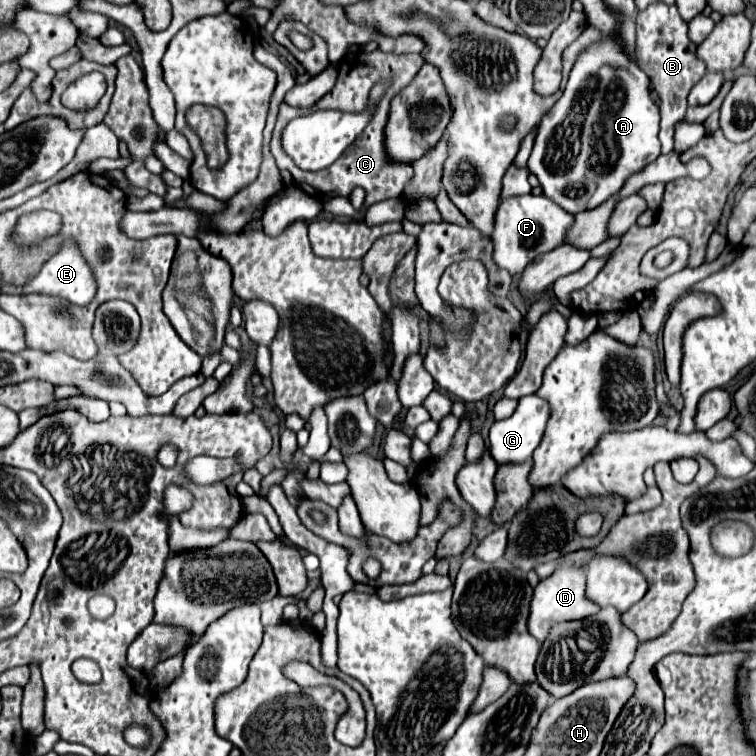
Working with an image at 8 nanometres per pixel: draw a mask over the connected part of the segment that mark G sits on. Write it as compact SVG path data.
M526 395L518 401L516 411L502 421L496 421L490 429L490 455L496 463L522 463L530 461L534 449L540 445L550 419L550 403L538 395Z

